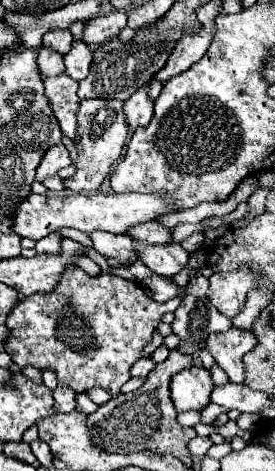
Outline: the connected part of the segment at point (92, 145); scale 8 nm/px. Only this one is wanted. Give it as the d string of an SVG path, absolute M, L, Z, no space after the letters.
M83 99L77 113L77 151L79 159L75 161L77 173L71 179L65 179L65 187L71 191L95 191L105 175L111 171L111 165L119 159L121 149L127 139L127 123L123 121L123 103L119 99Z

